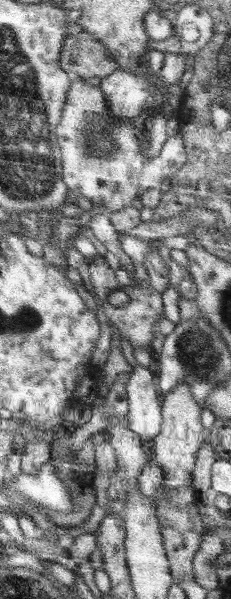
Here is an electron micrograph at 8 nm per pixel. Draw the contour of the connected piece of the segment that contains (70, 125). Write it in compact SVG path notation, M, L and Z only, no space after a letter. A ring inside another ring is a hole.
M73 77L73 80L69 102L58 126L64 179L73 191L114 213L133 205L133 200L143 200L149 189L173 179L187 165L188 150L184 147L171 146L158 157L147 160L147 145L144 138L141 142L137 140L133 126L135 119L118 118L113 114L100 86L91 86L82 77Z

